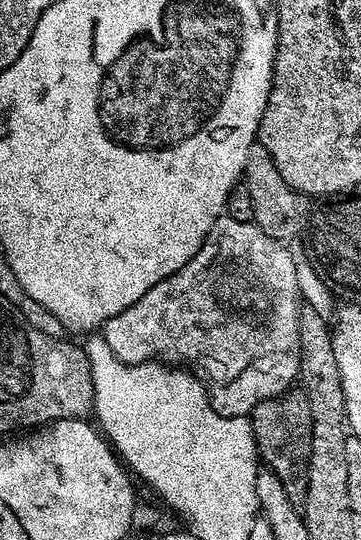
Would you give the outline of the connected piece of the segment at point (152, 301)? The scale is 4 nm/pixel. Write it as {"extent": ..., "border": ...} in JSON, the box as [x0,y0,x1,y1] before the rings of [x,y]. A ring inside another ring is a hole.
{"extent":[101,216,304,418],"border":[[[225,216],[218,218],[216,224],[212,224],[212,228],[208,232],[204,244],[196,252],[196,256],[192,256],[192,260],[188,260],[188,264],[184,264],[184,268],[180,268],[175,274],[160,280],[160,284],[156,284],[148,292],[144,292],[144,296],[140,296],[140,300],[136,300],[136,304],[124,308],[124,312],[109,318],[106,325],[101,327],[101,337],[106,339],[108,348],[112,348],[112,352],[117,358],[129,366],[138,366],[142,362],[155,360],[169,360],[174,364],[185,364],[202,379],[210,395],[210,406],[220,416],[244,418],[253,415],[254,410],[261,402],[287,393],[293,387],[290,385],[293,382],[295,385],[299,381],[302,368],[300,316],[304,299],[302,299],[302,290],[298,287],[298,266],[294,263],[294,258],[286,246],[289,245],[285,241],[268,236],[253,222],[241,222]]]}

